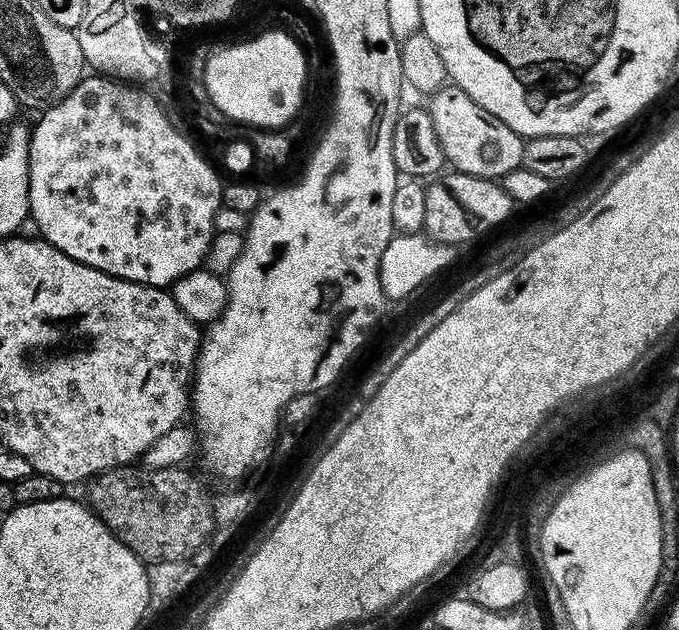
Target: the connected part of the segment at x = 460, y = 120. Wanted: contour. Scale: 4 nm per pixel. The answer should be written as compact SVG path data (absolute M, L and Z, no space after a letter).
M446 84L439 88L428 102L431 121L438 135L439 145L447 163L457 172L470 174L476 177L488 179L501 179L510 170L523 165L525 141L516 131L511 130L498 118L494 118L488 111L483 110L465 91L453 84Z

